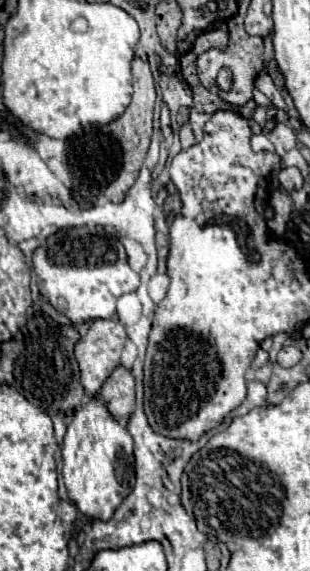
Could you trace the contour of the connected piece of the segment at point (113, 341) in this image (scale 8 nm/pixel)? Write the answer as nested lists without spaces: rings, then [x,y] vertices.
[[[93,320],[85,338],[75,344],[75,358],[81,370],[81,384],[89,396],[97,396],[105,378],[121,364],[121,348],[127,330],[119,320]]]

